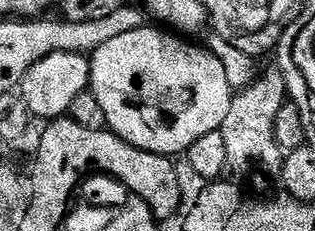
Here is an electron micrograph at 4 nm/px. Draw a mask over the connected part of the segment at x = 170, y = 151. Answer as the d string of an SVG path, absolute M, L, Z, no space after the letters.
M143 25L132 29L132 33L120 33L120 37L100 45L89 56L88 91L100 105L107 128L141 151L167 157L181 156L196 141L200 141L200 137L221 131L222 123L228 117L232 88L221 59L217 54L210 52L209 55L198 47L185 47L181 41L177 34L167 33L154 25Z

